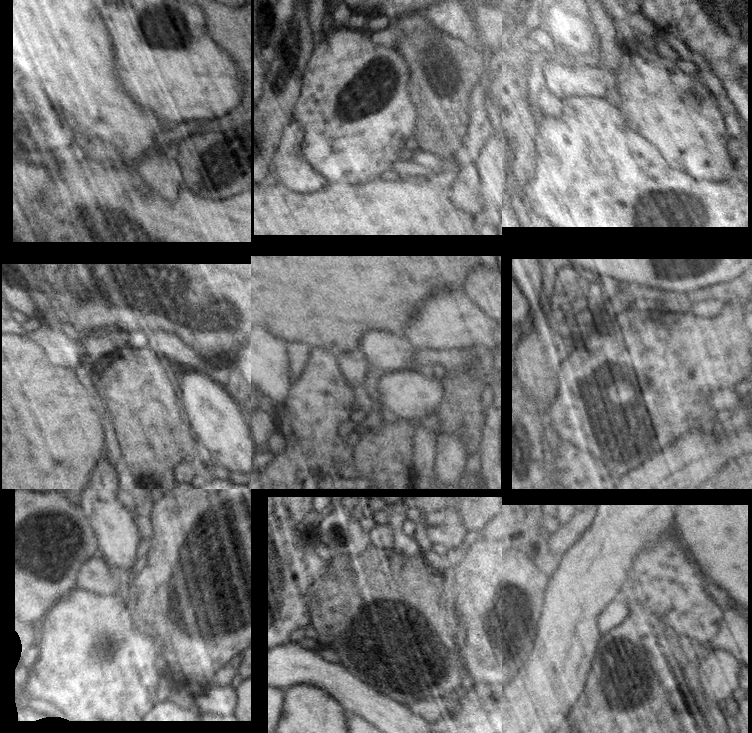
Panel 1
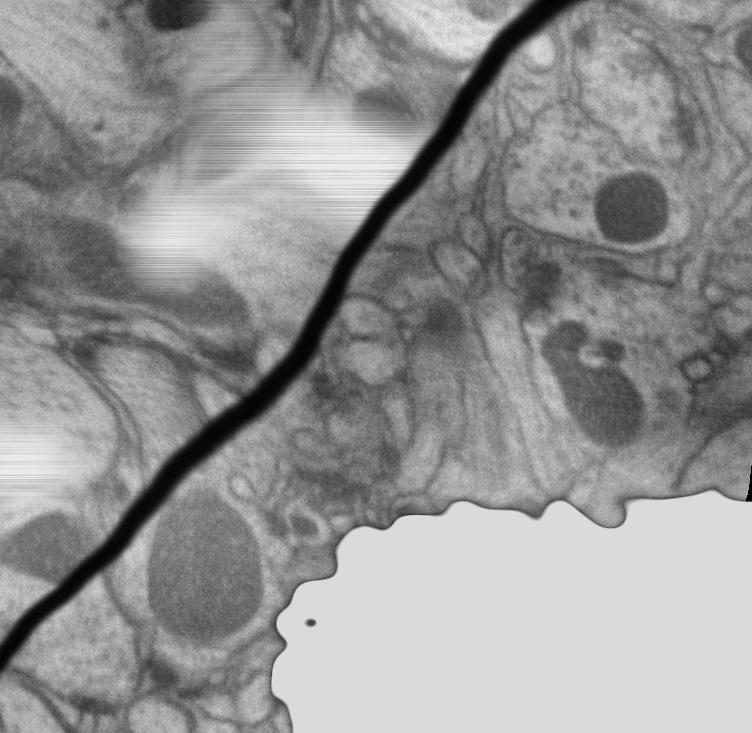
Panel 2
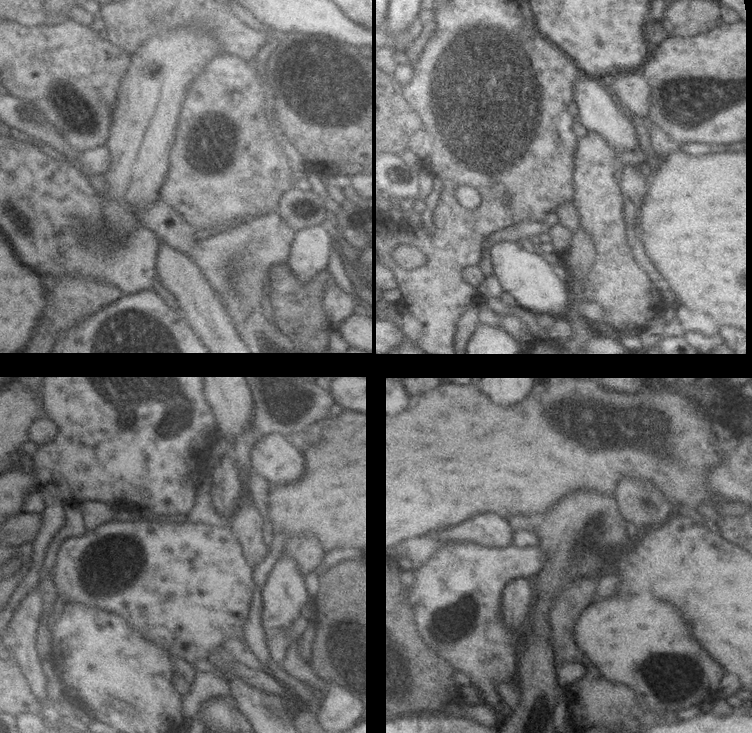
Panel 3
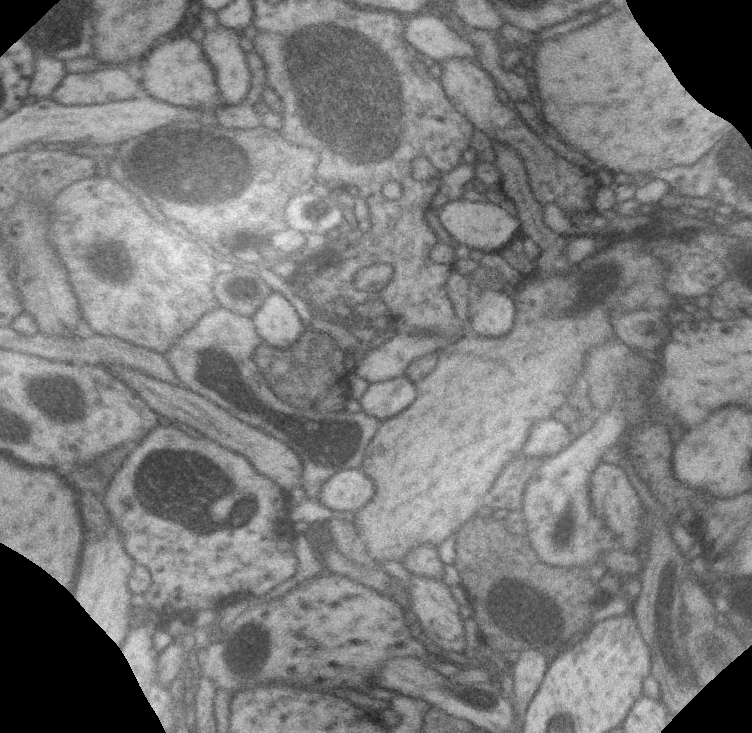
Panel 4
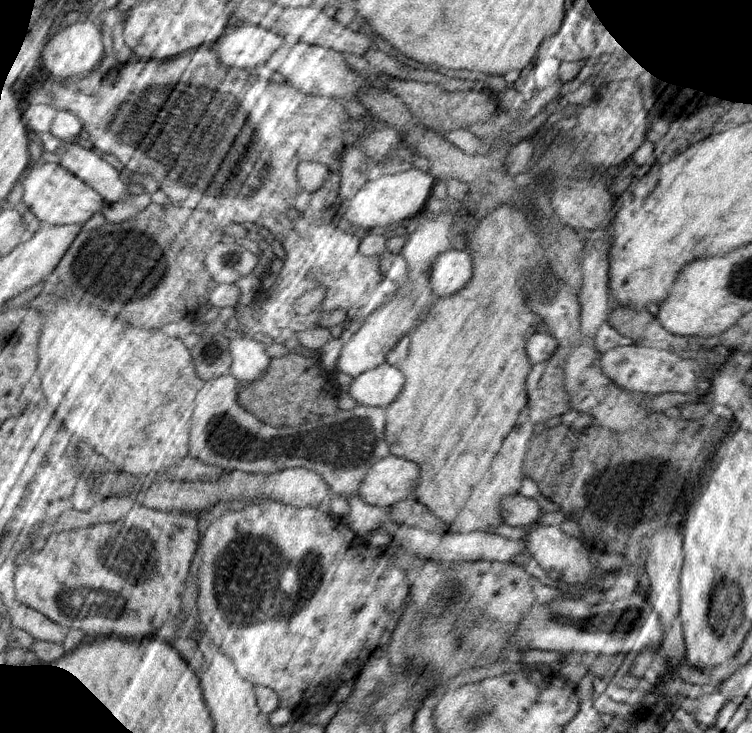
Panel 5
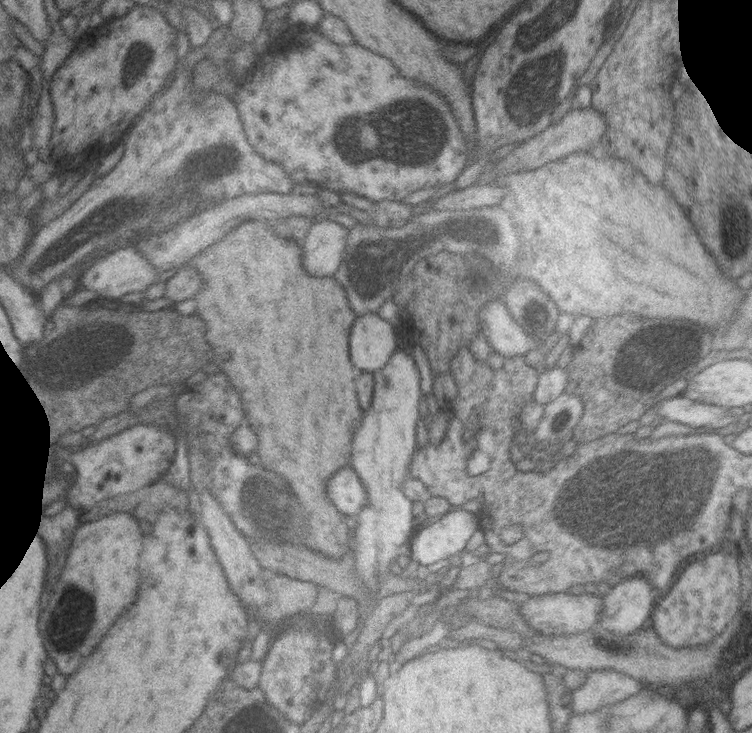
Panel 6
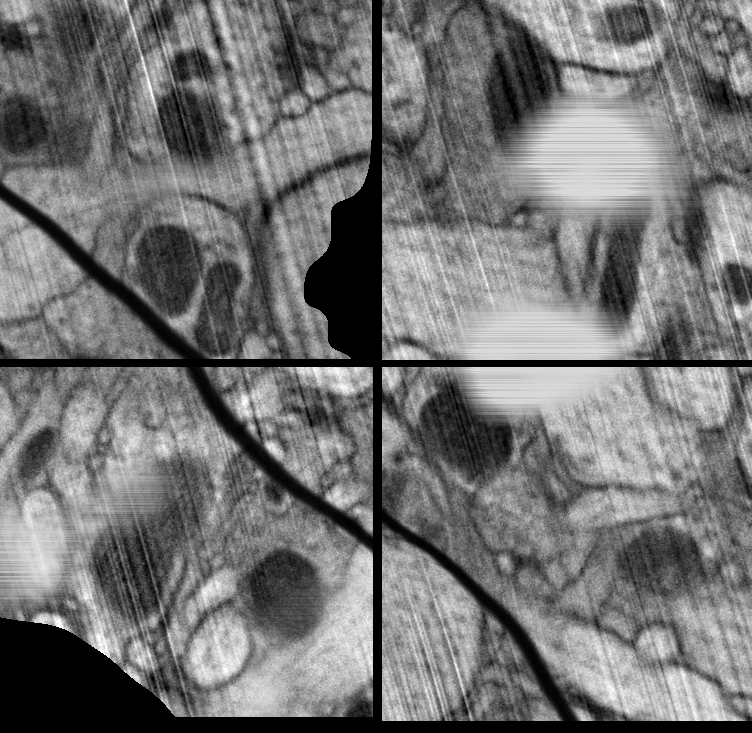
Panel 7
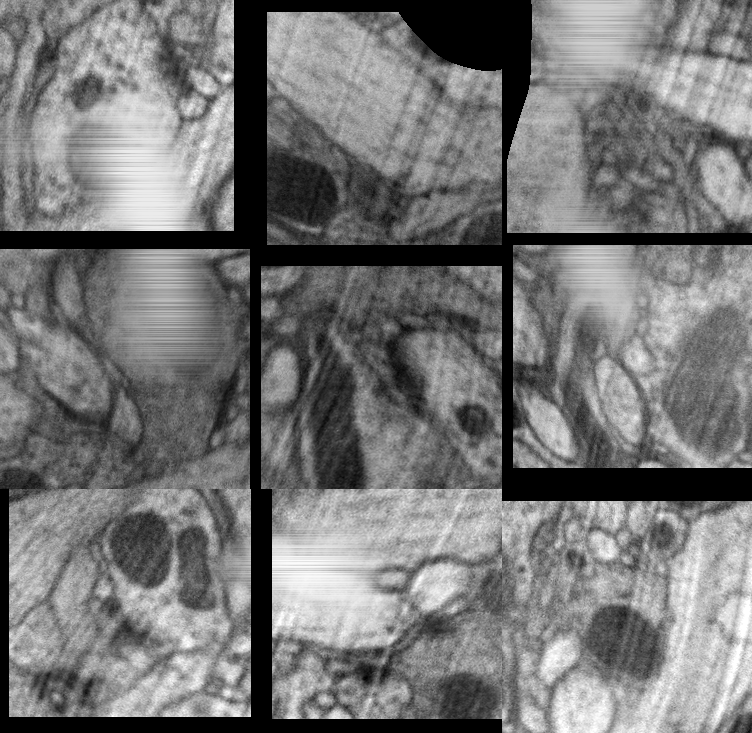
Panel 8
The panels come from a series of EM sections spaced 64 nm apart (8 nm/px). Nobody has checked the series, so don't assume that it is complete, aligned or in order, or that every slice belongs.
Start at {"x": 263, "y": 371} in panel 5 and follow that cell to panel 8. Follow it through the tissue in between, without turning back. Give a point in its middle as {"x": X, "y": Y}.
{"x": 640, "y": 512}

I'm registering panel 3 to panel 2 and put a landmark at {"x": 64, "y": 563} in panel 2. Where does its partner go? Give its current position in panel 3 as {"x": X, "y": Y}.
{"x": 670, "y": 94}

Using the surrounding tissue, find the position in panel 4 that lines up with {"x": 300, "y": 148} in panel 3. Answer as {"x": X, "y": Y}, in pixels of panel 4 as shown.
{"x": 202, "y": 234}

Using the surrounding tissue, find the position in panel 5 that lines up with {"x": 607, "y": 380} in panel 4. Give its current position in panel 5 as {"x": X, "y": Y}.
{"x": 576, "y": 277}

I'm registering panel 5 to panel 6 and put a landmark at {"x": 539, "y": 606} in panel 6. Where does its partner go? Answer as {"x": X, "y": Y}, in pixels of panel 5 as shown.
{"x": 319, "y": 79}

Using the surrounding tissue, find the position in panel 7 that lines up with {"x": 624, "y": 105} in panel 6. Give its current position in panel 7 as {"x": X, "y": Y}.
{"x": 111, "y": 314}

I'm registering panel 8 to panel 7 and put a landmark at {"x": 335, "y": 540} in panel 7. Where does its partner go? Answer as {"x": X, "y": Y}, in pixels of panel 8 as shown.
{"x": 645, "y": 579}

